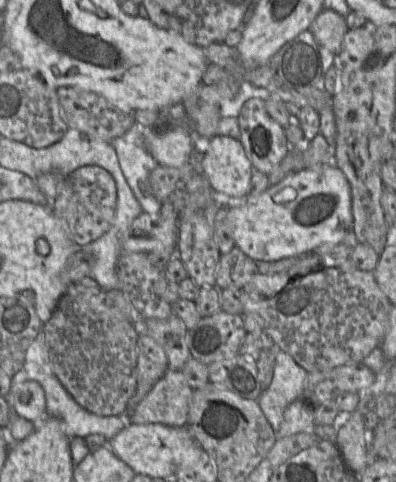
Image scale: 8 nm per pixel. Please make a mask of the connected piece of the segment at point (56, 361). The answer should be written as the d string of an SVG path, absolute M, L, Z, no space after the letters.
M92 277L70 283L50 319L43 323L52 370L72 398L98 416L119 416L128 411L128 402L137 387L137 335L133 324L108 303L106 291Z

